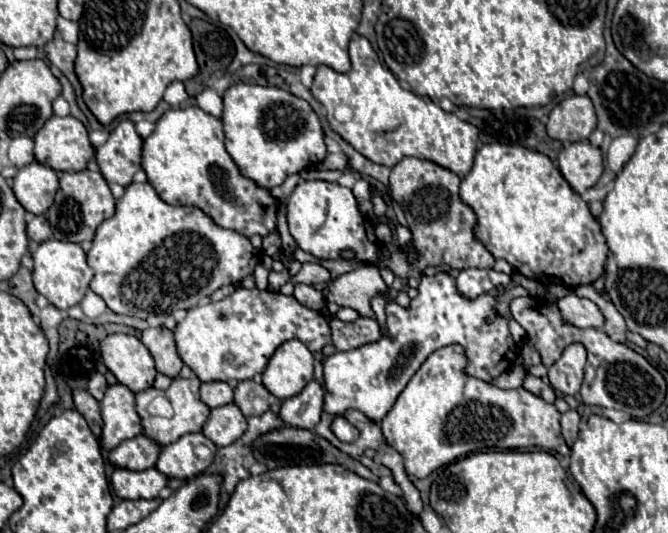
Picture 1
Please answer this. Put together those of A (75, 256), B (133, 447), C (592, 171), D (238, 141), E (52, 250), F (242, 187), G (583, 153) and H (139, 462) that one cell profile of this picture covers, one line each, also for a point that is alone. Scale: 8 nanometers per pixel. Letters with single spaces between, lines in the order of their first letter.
A E
B H
C G
D
F

